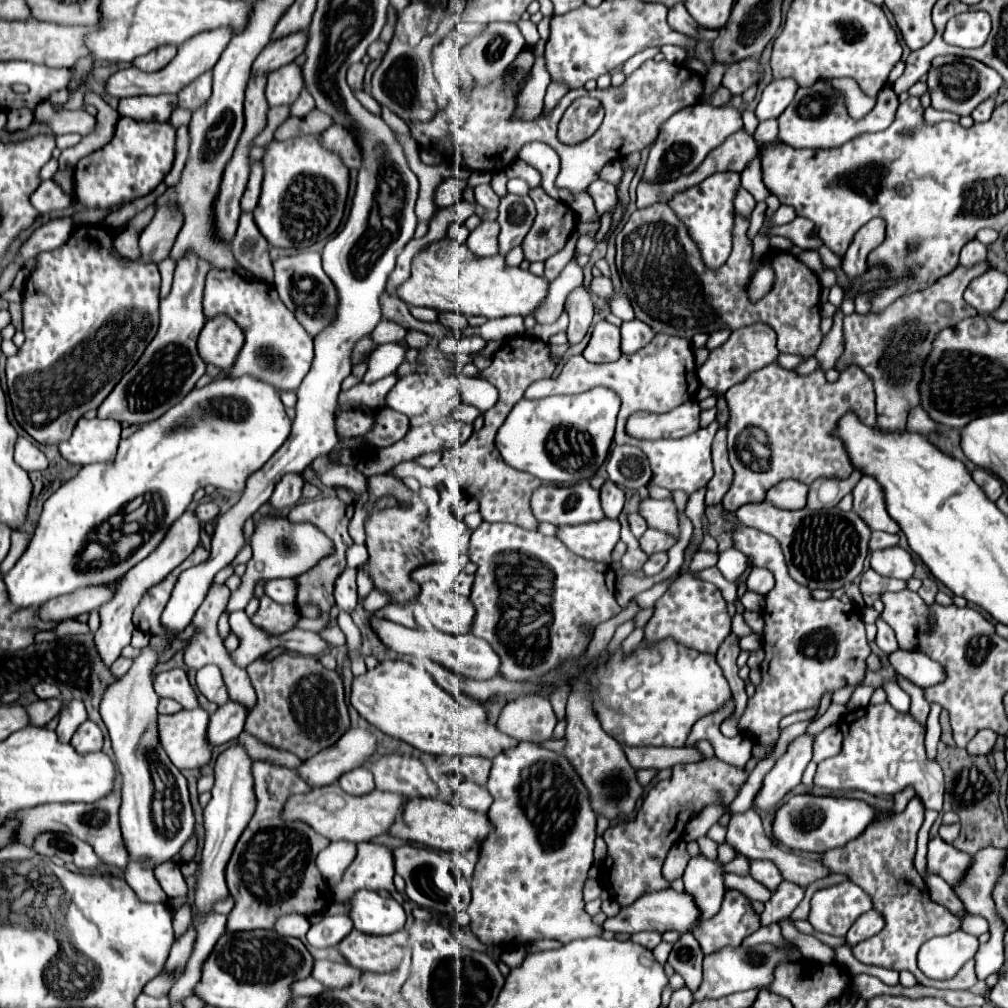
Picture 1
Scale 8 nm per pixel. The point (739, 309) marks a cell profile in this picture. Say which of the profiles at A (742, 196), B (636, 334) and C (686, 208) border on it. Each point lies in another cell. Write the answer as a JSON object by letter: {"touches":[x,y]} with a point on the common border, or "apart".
{"A":{"touches":[741,215]},"B":{"touches":[647,324]},"C":{"touches":[696,242]}}

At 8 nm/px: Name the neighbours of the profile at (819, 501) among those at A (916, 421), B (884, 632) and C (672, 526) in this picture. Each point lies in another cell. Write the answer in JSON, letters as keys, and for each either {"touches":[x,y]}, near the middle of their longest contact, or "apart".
{"A":"apart","B":"apart","C":"apart"}

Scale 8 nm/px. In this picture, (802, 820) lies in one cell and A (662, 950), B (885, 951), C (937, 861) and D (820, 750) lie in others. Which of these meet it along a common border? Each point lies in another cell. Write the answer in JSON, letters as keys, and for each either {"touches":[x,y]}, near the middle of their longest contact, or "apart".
{"A":"apart","B":{"touches":[855,837]},"C":"apart","D":"apart"}

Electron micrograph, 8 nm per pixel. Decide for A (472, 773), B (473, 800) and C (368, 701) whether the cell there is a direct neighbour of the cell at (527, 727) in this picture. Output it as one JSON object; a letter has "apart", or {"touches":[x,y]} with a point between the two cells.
{"A":"apart","B":"apart","C":{"touches":[506,734]}}

